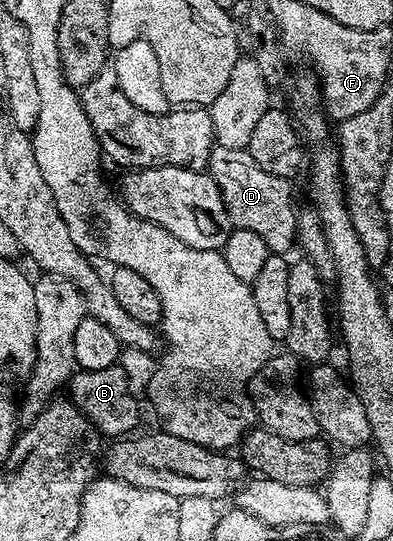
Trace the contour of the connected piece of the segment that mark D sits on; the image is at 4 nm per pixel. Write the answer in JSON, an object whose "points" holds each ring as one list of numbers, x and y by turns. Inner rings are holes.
{"points":[[215,146,210,151,208,171,224,198,234,228,260,234,274,254,286,254,290,247,295,247,299,209,294,208,295,185,291,181,276,178,276,174,268,174,268,170,263,170,245,148,228,150,228,146]]}

